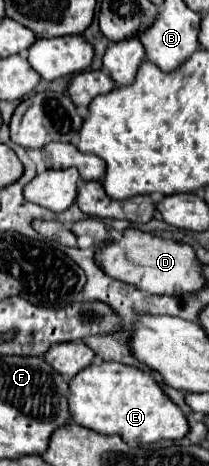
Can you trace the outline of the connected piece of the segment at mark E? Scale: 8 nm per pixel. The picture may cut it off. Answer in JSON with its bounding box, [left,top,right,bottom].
[67,362,189,448]

